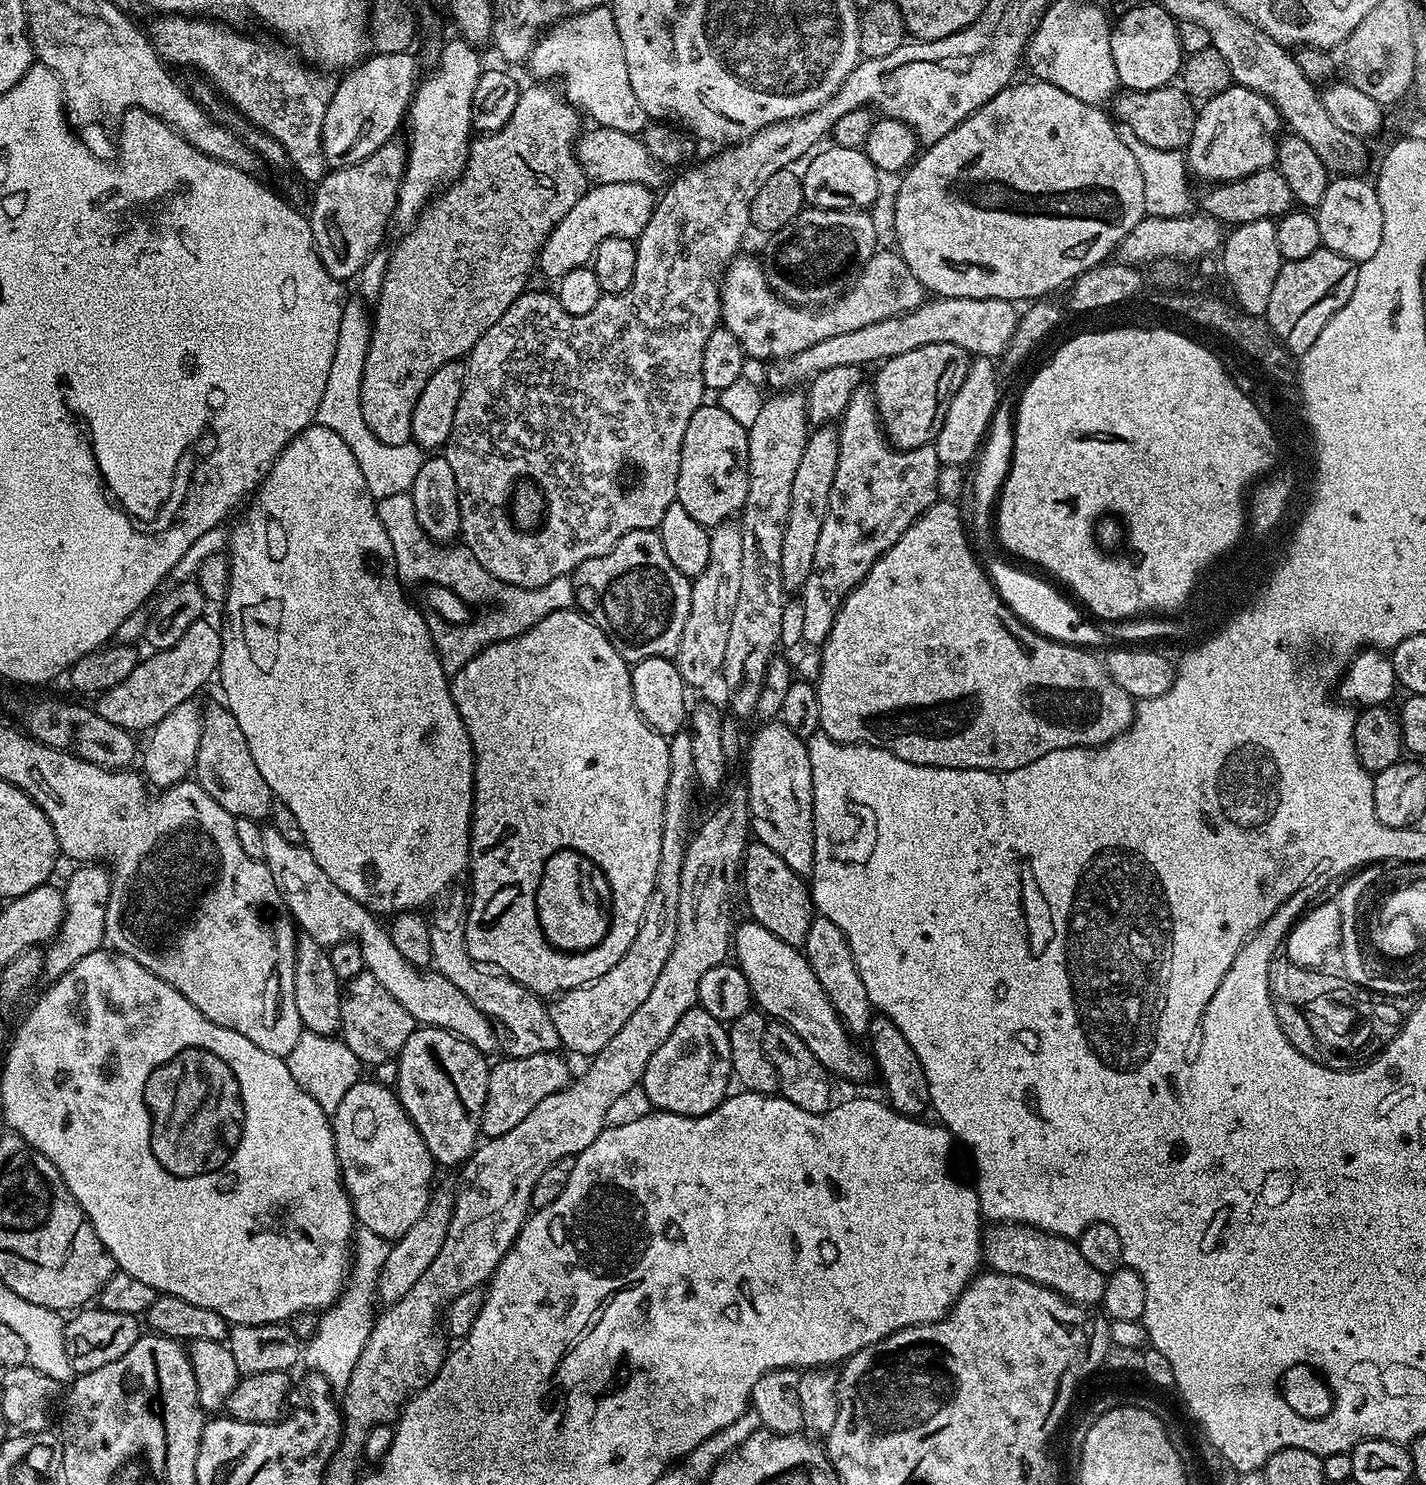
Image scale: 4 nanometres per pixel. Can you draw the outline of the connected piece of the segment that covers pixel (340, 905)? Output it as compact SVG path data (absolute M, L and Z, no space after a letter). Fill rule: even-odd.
M271 826L264 828L262 842L266 846L264 864L270 870L284 899L284 907L300 932L310 934L314 942L329 950L336 944L356 943L362 952L367 972L374 974L374 978L378 978L378 982L382 982L382 986L386 986L386 990L390 990L390 994L394 994L394 998L406 1006L417 1025L453 1032L470 1042L478 1051L492 1054L496 1048L497 1025L474 1006L466 994L454 986L454 982L435 970L416 968L406 962L406 958L398 954L394 938L390 938L387 927L376 921L379 919L369 908L354 902L346 890L338 890L338 886L330 882L326 870L318 866L307 846L286 842L286 838L282 838L282 834L278 834L278 830Z

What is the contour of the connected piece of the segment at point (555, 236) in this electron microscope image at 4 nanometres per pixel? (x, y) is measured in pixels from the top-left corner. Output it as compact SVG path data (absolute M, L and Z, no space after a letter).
M610 182L609 184L593 183L587 192L583 192L574 202L570 214L554 226L554 230L540 247L538 272L551 282L558 282L570 270L584 266L596 253L596 248L606 238L626 238L635 241L646 230L652 212L656 208L657 193L645 184L634 182Z

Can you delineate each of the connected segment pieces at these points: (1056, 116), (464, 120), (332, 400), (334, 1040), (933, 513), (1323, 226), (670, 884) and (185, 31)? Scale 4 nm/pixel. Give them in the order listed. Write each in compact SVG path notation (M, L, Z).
M1033 79L1032 84L1012 82L1000 93L990 98L980 109L966 117L960 125L954 126L944 138L927 145L908 165L899 177L900 189L896 192L896 205L892 208L892 228L896 231L896 244L900 257L910 266L910 274L933 297L950 298L998 298L1013 302L1035 302L1041 298L1051 297L1063 284L1071 285L1077 276L1090 270L1095 264L1105 263L1119 248L1122 238L1138 226L1146 213L1142 194L1142 174L1134 154L1122 142L1120 128L1113 117L1104 113L1103 107L1087 104L1074 94L1066 94L1058 86L1045 80Z
M453 38L440 52L440 61L428 77L419 81L412 93L406 117L406 166L398 190L398 202L394 213L395 223L411 226L416 217L428 207L430 201L445 186L457 180L468 161L468 146L474 136L472 127L472 103L474 86L482 71L480 56L475 47Z
M349 299L344 305L340 333L334 350L334 362L330 362L330 375L326 378L326 390L322 390L322 402L318 402L315 423L326 426L326 430L334 430L334 434L338 434L338 438L342 438L342 442L352 445L352 453L354 458L358 458L362 478L366 478L366 486L370 486L370 494L377 501L382 498L390 498L394 494L411 493L414 478L418 478L418 470L422 470L426 452L415 442L390 446L371 434L352 437L354 370L359 369L362 361L366 358L370 339L369 309L368 312L364 309L366 304L363 299L355 299Z
M307 1030L301 1031L298 1043L295 1044L294 1050L286 1058L290 1074L294 1074L294 1082L322 1106L322 1110L329 1114L338 1110L338 1105L342 1098L346 1098L346 1090L350 1086L359 1084L362 1079L362 1065L360 1059L346 1046L343 1039L336 1036L319 1036Z
M937 499L919 518L912 523L870 566L866 578L842 602L834 618L834 626L828 635L828 641L819 649L820 677L814 680L818 694L818 718L820 732L839 744L869 744L875 748L887 748L898 758L922 766L935 768L969 768L970 770L990 770L991 772L1009 772L1022 766L1030 766L1042 754L1050 750L1067 748L1099 748L1109 744L1115 736L1127 732L1136 715L1136 704L1132 696L1114 682L1107 667L1091 656L1087 647L1076 647L1062 641L1051 640L1028 627L1004 604L992 585L983 565L977 560L965 531L961 509L953 501Z
M1340 174L1329 179L1326 194L1314 210L1321 245L1342 254L1342 258L1350 258L1357 266L1374 258L1378 246L1382 246L1382 202L1378 202L1375 183L1364 178L1360 174Z
M686 730L676 732L669 739L668 749L670 777L663 808L658 872L655 874L654 890L650 890L650 902L646 902L638 934L634 942L630 942L630 950L626 950L619 962L609 972L602 974L602 978L598 978L595 984L586 984L583 988L572 988L569 992L559 993L547 1005L561 1045L585 1058L597 1056L606 1046L606 1042L610 1042L610 1038L614 1038L614 1034L618 1034L618 1030L626 1026L630 1014L634 1014L634 1010L638 1010L638 1006L646 1002L650 990L654 990L654 982L658 982L658 974L662 974L662 966L666 966L666 958L670 958L674 950L678 934L678 898L682 894L682 862L685 860L685 850L690 839L690 827L686 824L686 818L697 787L691 733Z
M160 14L153 20L156 21L152 24L150 39L161 60L169 65L177 64L180 68L193 68L194 71L201 72L249 120L247 123L251 127L259 128L280 143L282 150L288 155L288 164L300 171L302 179L318 182L324 177L329 167L322 154L322 122L328 105L330 84L322 77L315 76L320 74L301 63L295 55L287 56L260 40L251 40L240 33L243 31L215 18Z

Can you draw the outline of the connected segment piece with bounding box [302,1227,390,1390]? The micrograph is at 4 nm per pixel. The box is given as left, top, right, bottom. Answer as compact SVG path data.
M361 1227L354 1236L354 1267L350 1272L350 1279L339 1300L331 1308L323 1309L322 1315L316 1320L316 1330L311 1338L306 1341L306 1347L302 1352L303 1363L308 1363L315 1375L322 1377L333 1390L343 1390L350 1382L350 1374L354 1374L354 1366L358 1366L358 1357L362 1354L362 1346L366 1346L366 1338L370 1338L370 1330L374 1323L374 1311L372 1307L378 1304L376 1294L376 1279L382 1270L382 1262L386 1262L386 1254L390 1247L389 1241L384 1240L378 1234L374 1234L369 1228Z

